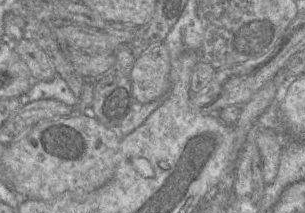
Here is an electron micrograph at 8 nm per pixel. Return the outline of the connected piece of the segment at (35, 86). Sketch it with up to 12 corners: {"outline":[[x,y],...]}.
{"outline":[[57,75],[34,81],[19,97],[20,107],[54,99],[74,107],[77,98]]}

